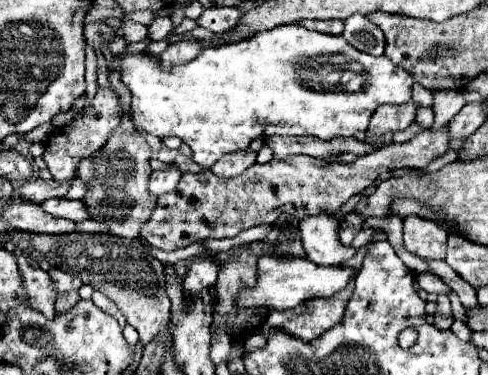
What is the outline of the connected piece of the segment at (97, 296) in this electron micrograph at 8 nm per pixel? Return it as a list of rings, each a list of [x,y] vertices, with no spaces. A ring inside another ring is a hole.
[[[93,292],[93,304],[97,306],[97,308],[101,308],[103,312],[107,312],[107,314],[111,314],[111,316],[115,316],[115,318],[119,318],[121,320],[121,314],[117,312],[117,308],[113,308],[113,302],[107,298],[107,296],[103,296],[101,292]]]

